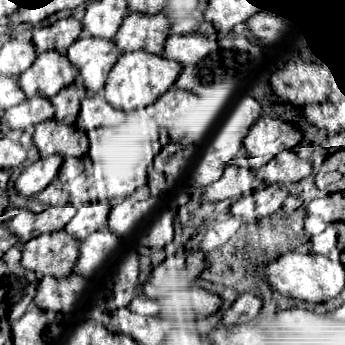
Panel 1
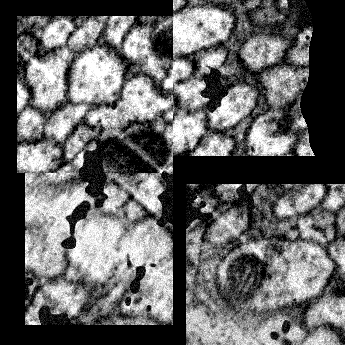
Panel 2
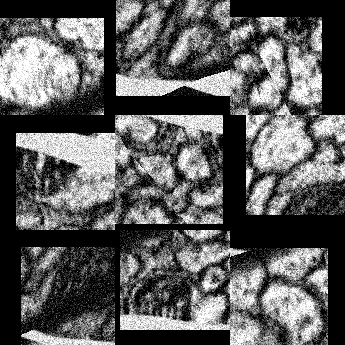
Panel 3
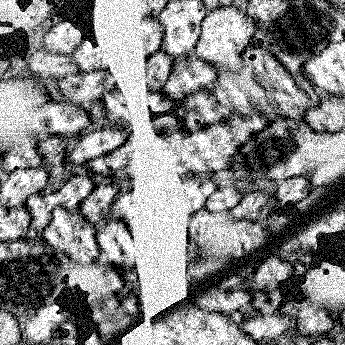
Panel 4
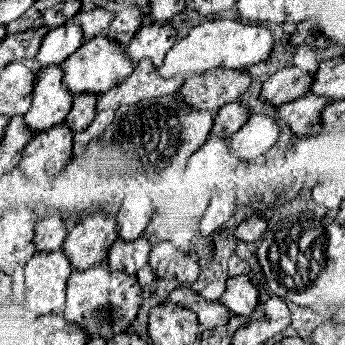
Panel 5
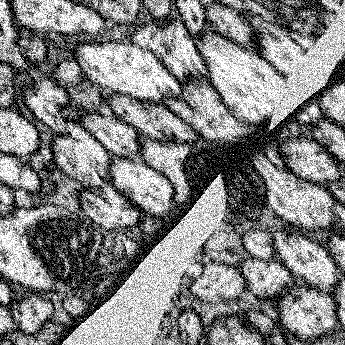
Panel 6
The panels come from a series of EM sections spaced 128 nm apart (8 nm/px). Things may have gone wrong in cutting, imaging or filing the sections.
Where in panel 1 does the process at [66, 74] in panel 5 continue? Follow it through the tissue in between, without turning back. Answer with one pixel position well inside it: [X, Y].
[141, 78]

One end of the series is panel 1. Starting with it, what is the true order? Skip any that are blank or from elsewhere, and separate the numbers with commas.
1, 4, 2, 6, 3, 5

